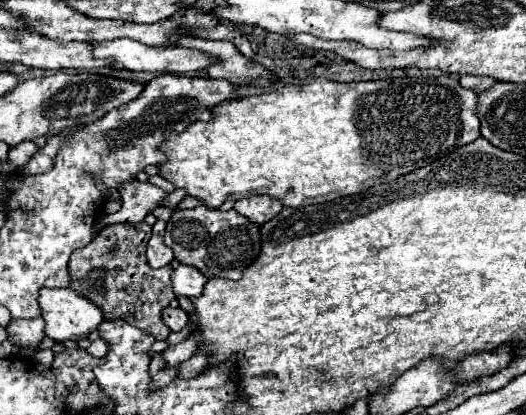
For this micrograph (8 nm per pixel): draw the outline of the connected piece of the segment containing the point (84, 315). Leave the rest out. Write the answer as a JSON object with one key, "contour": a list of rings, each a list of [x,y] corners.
{"contour":[[[71,288],[39,290],[39,306],[47,324],[45,334],[57,342],[87,338],[103,322],[99,306]]]}

